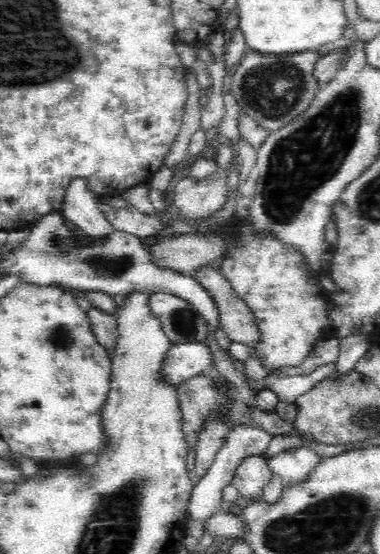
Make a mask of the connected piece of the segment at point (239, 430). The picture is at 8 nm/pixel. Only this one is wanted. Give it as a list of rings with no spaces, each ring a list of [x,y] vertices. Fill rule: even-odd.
[[[253,423],[235,425],[230,429],[210,469],[200,479],[196,480],[187,506],[187,518],[206,521],[217,511],[225,509],[226,505],[221,499],[221,491],[225,486],[232,484],[237,465],[248,456],[263,455],[265,450],[269,448],[272,437],[272,434],[269,434],[263,427],[259,428]]]

